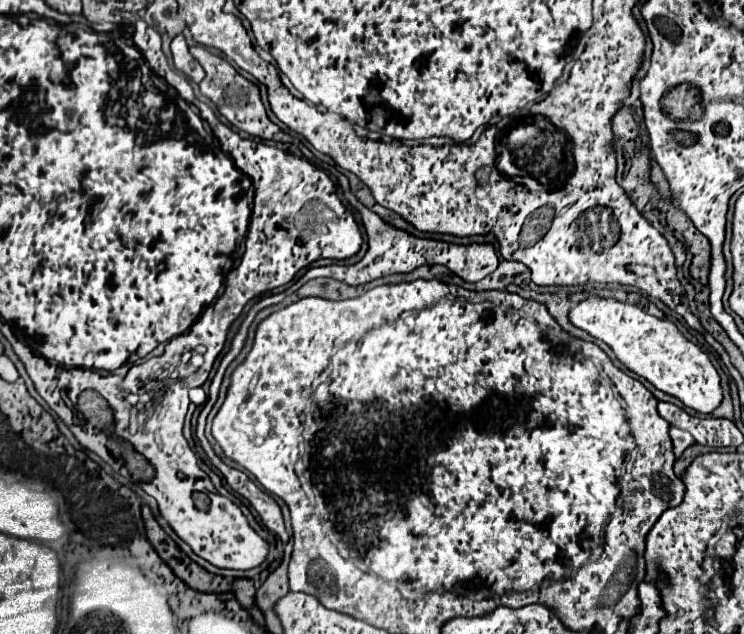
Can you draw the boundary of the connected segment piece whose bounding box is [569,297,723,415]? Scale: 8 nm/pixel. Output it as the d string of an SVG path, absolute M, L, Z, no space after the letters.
M589 297L575 305L569 311L569 321L591 337L605 341L627 369L645 377L657 389L681 399L687 407L707 415L721 403L719 375L709 357L697 345L687 341L671 321L657 319L641 311L637 305L601 297Z

